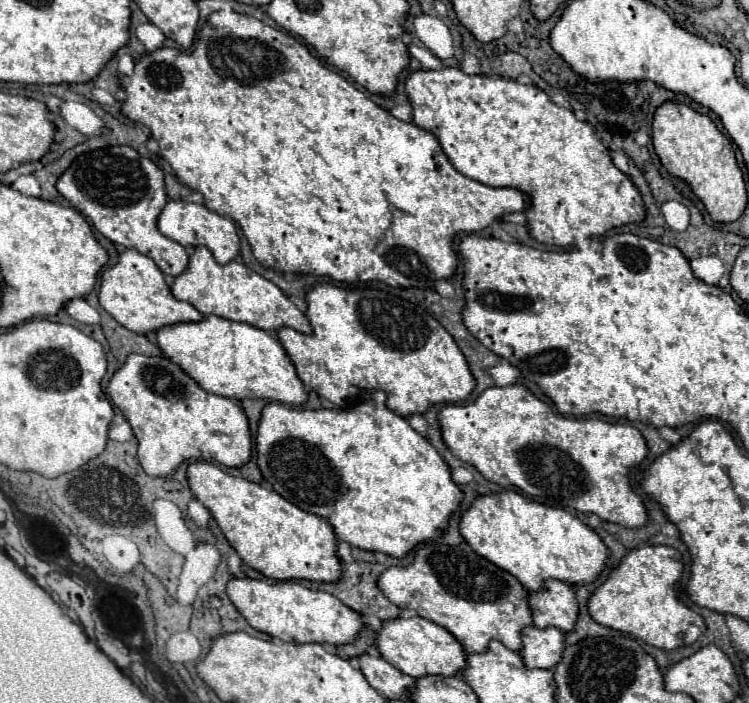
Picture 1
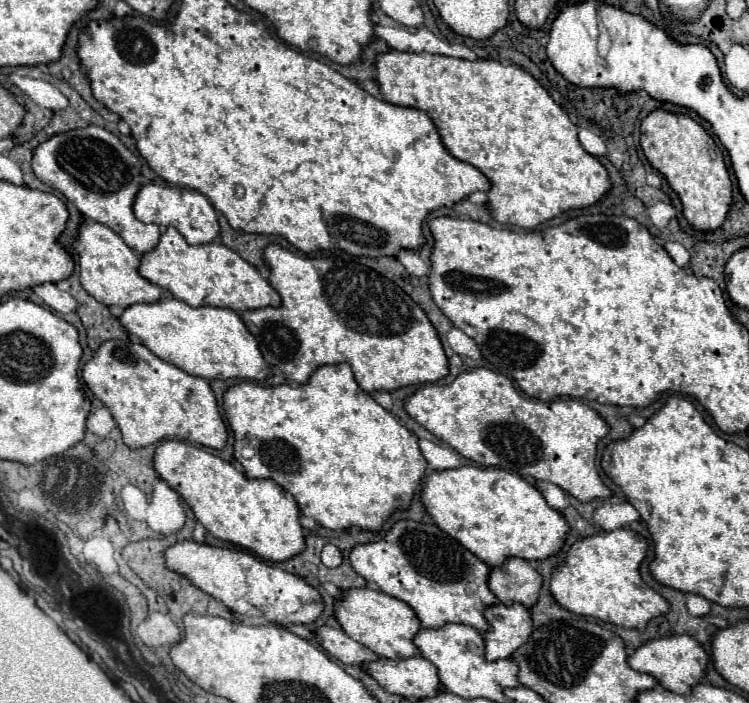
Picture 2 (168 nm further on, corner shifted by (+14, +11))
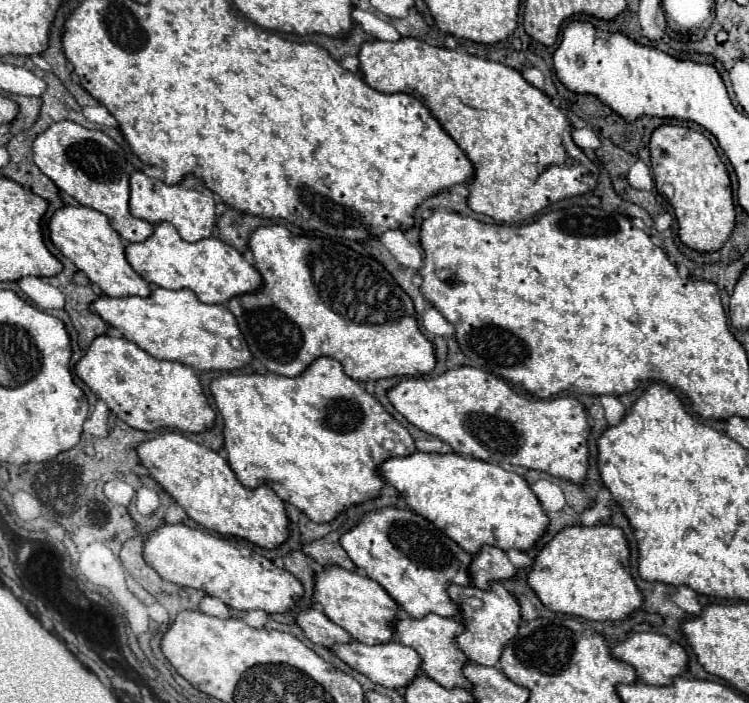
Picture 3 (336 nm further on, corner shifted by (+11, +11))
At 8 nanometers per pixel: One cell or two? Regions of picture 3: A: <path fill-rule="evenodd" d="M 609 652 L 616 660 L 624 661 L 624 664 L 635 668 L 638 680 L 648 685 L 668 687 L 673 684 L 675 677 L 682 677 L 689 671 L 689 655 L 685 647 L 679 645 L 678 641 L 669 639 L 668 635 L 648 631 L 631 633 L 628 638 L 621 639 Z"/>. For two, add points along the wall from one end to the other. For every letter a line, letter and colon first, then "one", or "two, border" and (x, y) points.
A: one

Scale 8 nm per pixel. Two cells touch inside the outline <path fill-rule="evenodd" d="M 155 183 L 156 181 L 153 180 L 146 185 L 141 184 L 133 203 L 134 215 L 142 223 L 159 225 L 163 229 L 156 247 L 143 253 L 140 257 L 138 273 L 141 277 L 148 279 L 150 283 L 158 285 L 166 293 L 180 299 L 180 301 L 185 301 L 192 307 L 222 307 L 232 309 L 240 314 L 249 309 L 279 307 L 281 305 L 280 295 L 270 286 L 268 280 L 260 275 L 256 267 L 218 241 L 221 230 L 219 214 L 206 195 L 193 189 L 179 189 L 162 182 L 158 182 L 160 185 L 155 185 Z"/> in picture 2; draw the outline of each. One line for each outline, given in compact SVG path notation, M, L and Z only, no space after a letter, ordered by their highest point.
M156 181L141 184L133 203L134 215L142 223L159 225L161 229L175 227L189 245L202 245L218 241L220 226L219 214L206 195L193 189L179 189Z
M175 227L163 229L156 247L140 257L138 273L150 283L158 285L171 296L192 307L213 306L232 309L240 314L249 309L279 307L278 292L251 265L220 241L189 245Z

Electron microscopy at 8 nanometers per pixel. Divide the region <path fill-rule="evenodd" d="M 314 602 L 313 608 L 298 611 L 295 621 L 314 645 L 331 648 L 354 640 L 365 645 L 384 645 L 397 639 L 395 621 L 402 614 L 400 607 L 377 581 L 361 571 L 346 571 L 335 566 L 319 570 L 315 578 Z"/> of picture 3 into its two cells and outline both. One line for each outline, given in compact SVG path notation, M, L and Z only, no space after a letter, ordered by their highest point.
M342 567L319 570L315 578L315 605L320 606L333 623L348 631L353 639L365 645L384 645L396 640L395 621L401 616L400 607L391 595L361 571L346 571Z
M318 605L309 610L298 611L295 624L314 645L331 648L332 645L348 644L354 641L353 636L328 619Z

